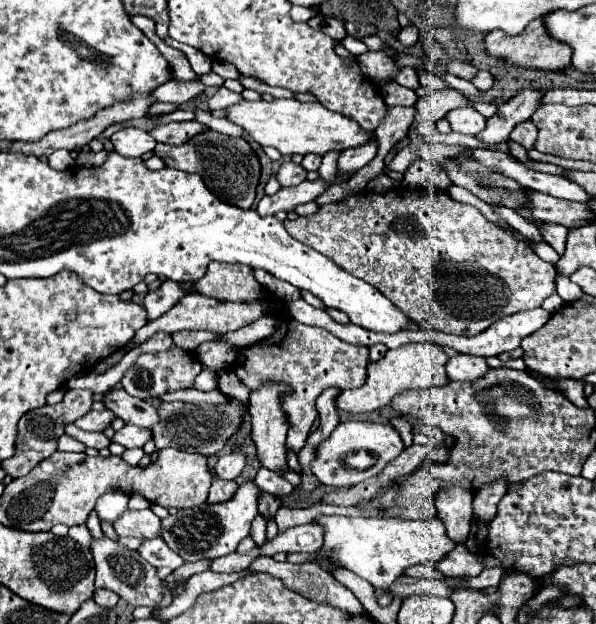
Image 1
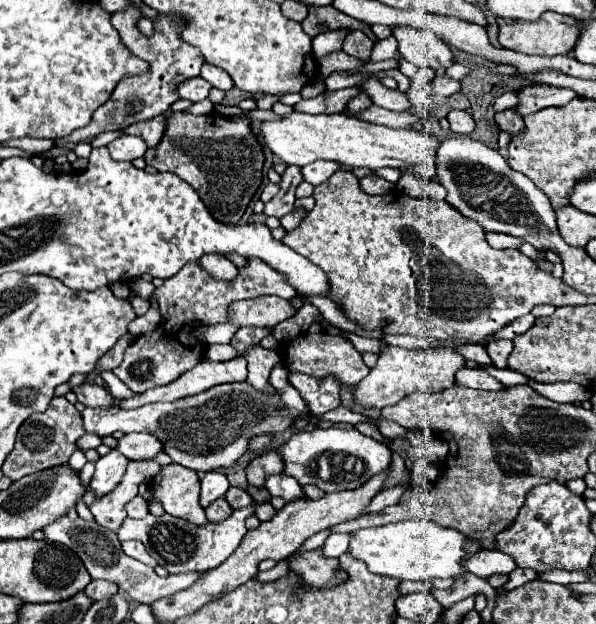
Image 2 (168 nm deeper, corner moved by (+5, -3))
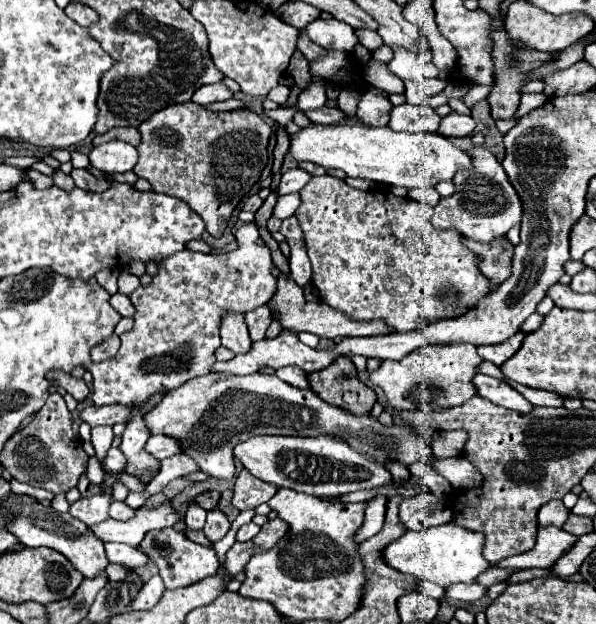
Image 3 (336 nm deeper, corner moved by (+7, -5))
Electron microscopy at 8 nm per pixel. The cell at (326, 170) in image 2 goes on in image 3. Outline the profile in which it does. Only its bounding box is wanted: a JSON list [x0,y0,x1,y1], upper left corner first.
[278,167,312,195]

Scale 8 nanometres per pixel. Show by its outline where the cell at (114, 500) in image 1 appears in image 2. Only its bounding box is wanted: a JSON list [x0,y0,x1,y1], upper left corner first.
[90,449,128,497]

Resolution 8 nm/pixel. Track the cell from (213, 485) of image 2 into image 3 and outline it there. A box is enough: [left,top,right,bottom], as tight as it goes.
[184,501,206,529]

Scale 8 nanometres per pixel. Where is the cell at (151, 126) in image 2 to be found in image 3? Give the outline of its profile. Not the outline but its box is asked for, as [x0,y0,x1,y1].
[94,127,140,145]

